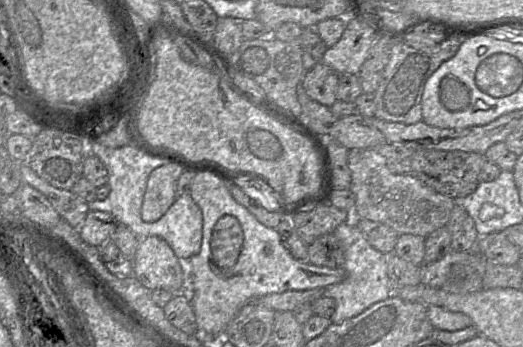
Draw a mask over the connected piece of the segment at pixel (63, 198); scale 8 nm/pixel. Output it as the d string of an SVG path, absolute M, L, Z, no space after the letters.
M21 163L21 175L23 183L31 185L45 195L64 220L74 228L81 228L87 213L90 211L88 202L75 195L71 190L50 185L25 163Z

